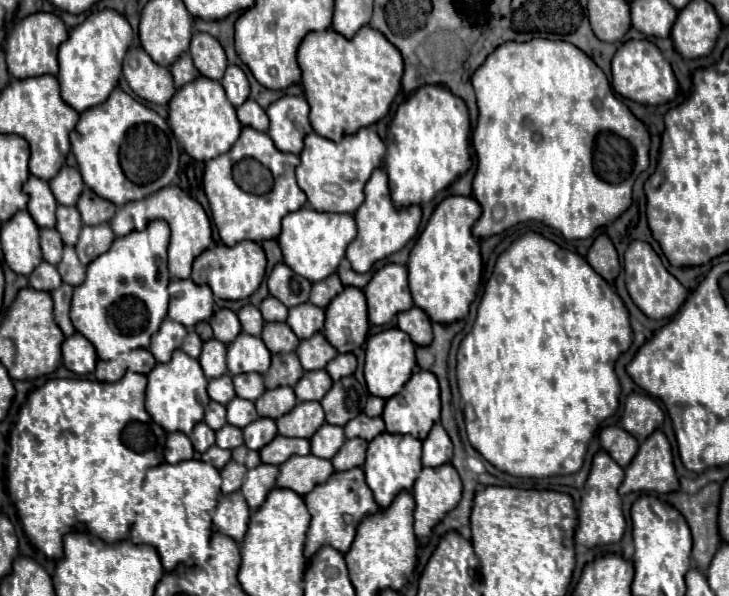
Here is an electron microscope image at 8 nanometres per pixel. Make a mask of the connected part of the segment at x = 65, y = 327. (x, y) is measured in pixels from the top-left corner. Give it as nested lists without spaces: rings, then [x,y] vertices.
[[[62,284],[60,288],[52,290],[52,298],[54,298],[54,318],[60,326],[60,330],[64,332],[64,336],[70,336],[74,334],[74,326],[70,322],[70,302],[72,302],[72,292],[74,292],[74,286],[72,284]]]

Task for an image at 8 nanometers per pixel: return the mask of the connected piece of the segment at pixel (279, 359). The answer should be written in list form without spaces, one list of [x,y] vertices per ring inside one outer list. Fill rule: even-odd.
[[[296,352],[274,354],[272,356],[272,366],[264,374],[264,384],[266,384],[266,388],[294,386],[302,374],[304,374],[304,370],[302,370],[302,364],[298,362]]]

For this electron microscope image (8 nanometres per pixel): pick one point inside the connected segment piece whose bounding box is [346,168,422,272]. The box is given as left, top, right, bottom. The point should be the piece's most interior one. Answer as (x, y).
(382, 229)

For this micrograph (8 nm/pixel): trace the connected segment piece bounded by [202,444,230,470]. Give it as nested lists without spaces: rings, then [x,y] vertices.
[[[216,444],[214,446],[210,446],[204,454],[202,454],[202,460],[204,462],[210,462],[212,466],[216,466],[218,470],[230,460],[230,450],[222,450],[222,448],[218,448]]]

